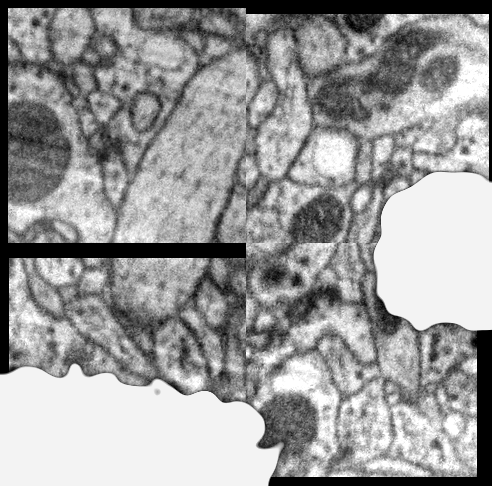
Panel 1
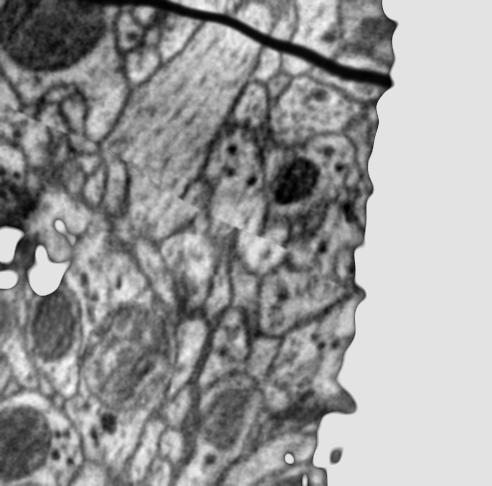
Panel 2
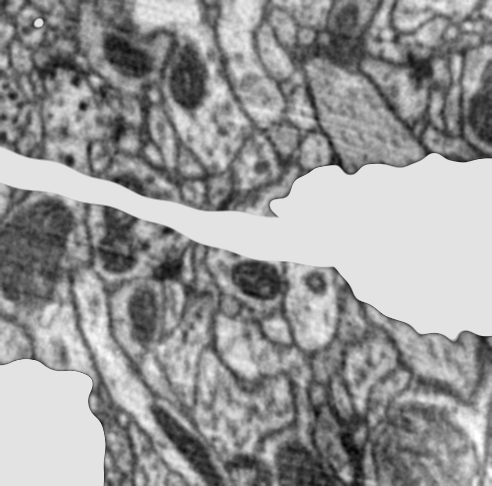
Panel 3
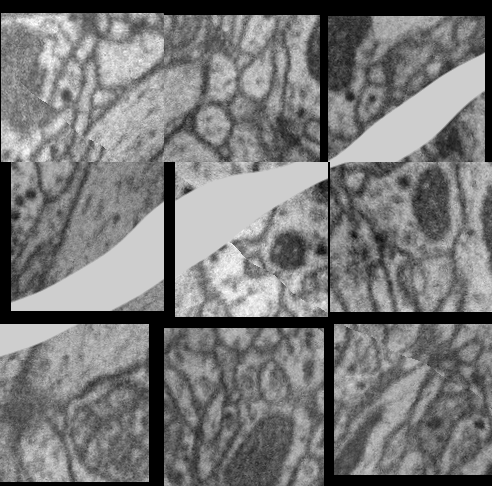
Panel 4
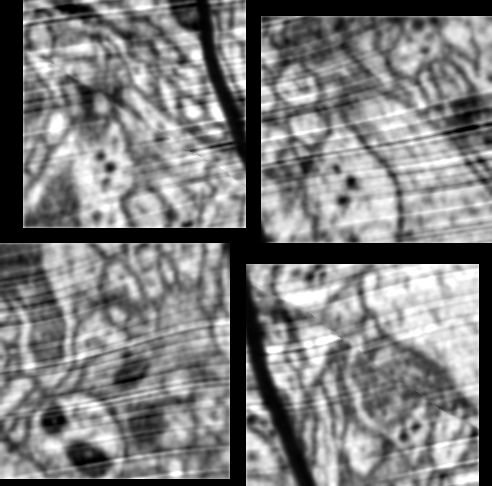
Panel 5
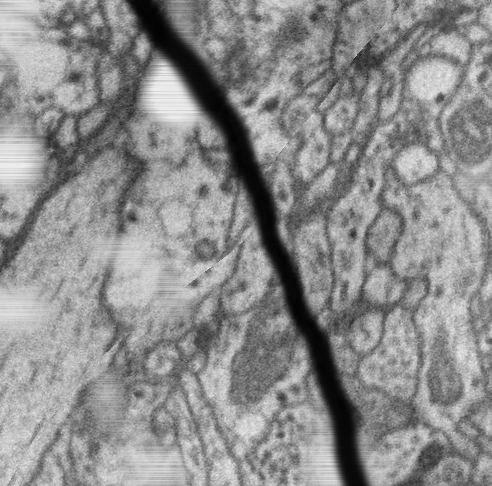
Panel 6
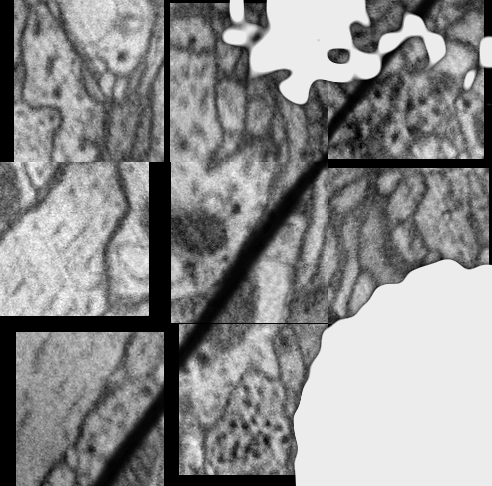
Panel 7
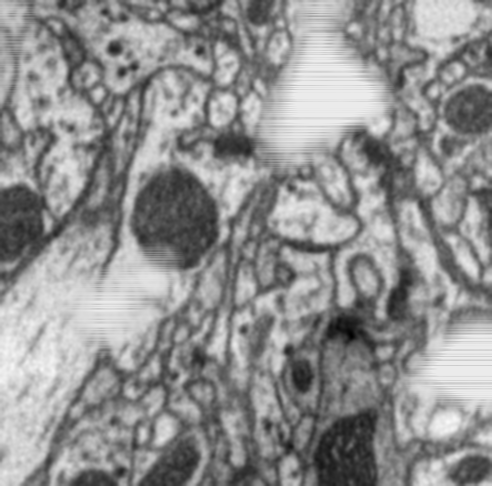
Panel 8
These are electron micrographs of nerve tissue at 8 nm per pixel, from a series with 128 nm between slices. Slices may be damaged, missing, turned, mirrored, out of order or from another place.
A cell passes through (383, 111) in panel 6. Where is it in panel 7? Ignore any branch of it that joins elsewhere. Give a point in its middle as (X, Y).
(416, 46)

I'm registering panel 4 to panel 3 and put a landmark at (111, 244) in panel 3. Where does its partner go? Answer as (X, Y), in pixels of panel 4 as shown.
(447, 229)

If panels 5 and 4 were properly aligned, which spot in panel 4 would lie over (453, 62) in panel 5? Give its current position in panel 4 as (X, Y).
(58, 67)

